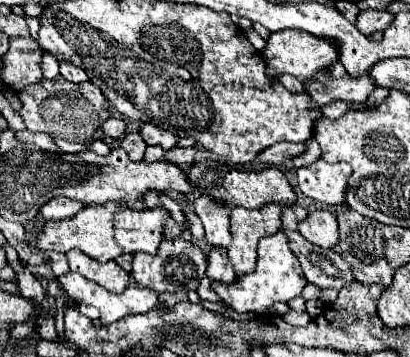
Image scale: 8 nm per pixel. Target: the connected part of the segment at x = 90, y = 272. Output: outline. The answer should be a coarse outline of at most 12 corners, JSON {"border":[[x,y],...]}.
{"border":[[80,250],[68,252],[72,272],[124,292],[130,274],[114,260],[100,264]]}

